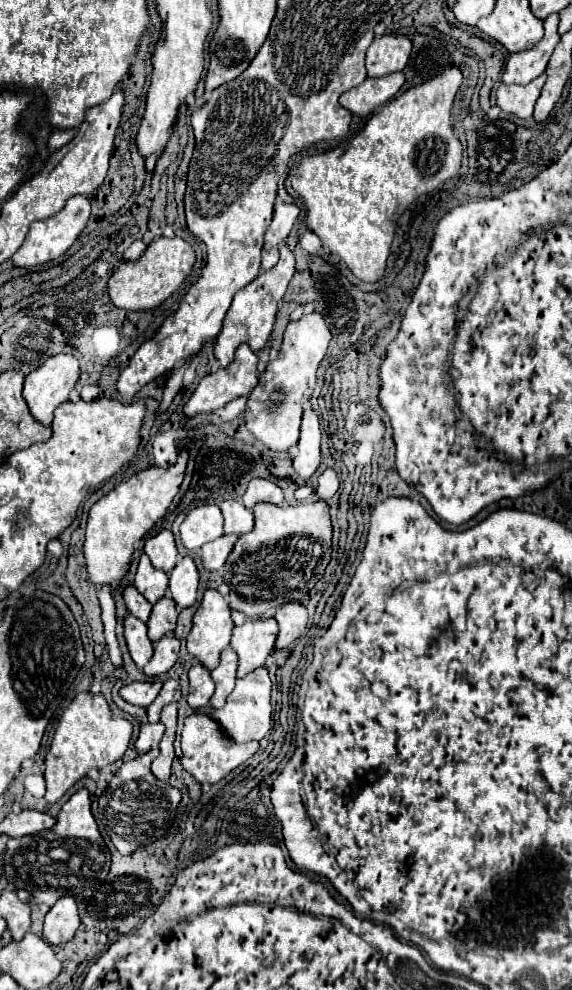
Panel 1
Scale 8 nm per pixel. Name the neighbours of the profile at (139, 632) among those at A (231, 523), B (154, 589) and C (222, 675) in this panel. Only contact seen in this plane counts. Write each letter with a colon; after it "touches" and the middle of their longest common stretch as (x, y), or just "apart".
A: apart
B: apart
C: apart

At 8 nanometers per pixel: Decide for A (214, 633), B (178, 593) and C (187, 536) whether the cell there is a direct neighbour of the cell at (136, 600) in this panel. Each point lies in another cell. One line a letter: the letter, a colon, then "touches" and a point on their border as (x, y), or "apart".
A: apart
B: apart
C: apart

